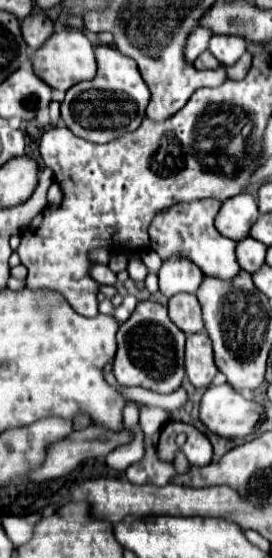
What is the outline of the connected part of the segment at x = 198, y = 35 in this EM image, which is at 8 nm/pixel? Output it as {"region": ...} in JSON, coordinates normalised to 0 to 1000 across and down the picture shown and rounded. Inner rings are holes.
{"region":[[[721,48],[721,52],[699,59],[699,66],[691,66],[691,73],[684,73],[684,88],[676,88],[676,102],[684,102],[691,113],[713,113],[713,106],[721,106],[743,91],[765,88],[772,66],[779,66],[779,59],[765,59],[750,48]]]}

